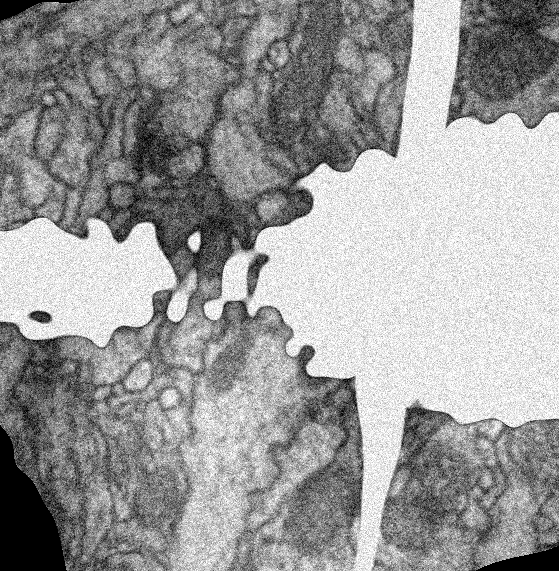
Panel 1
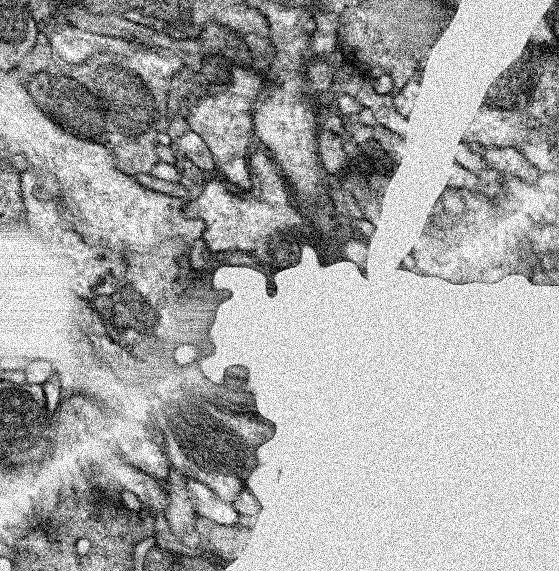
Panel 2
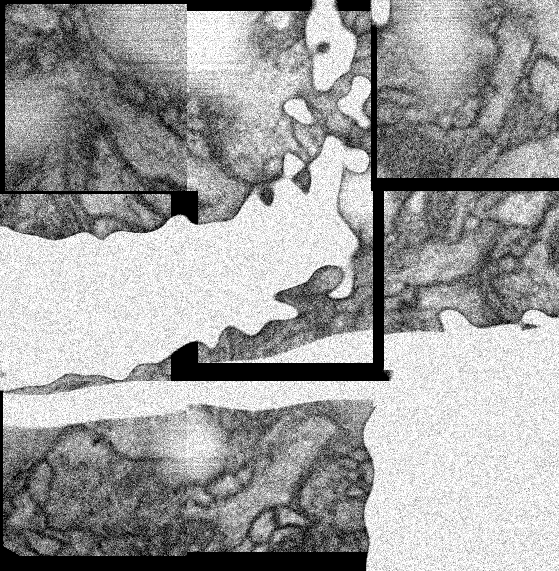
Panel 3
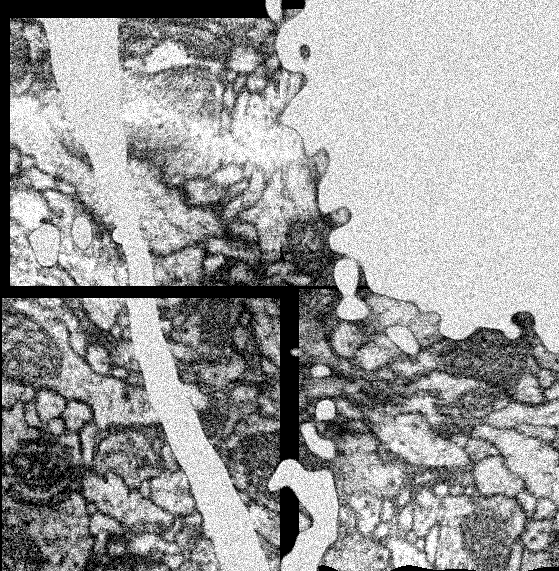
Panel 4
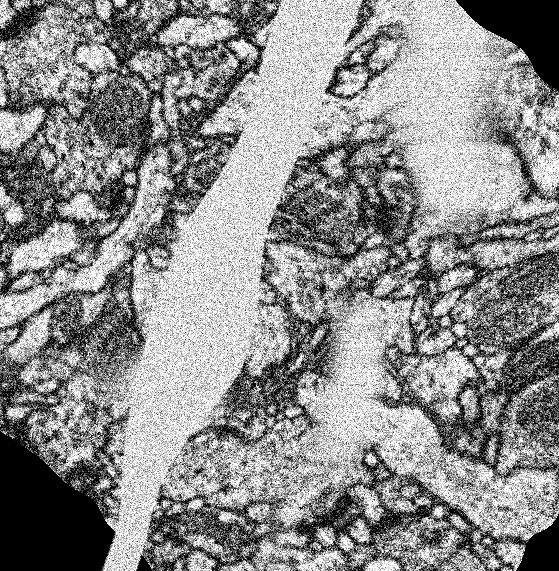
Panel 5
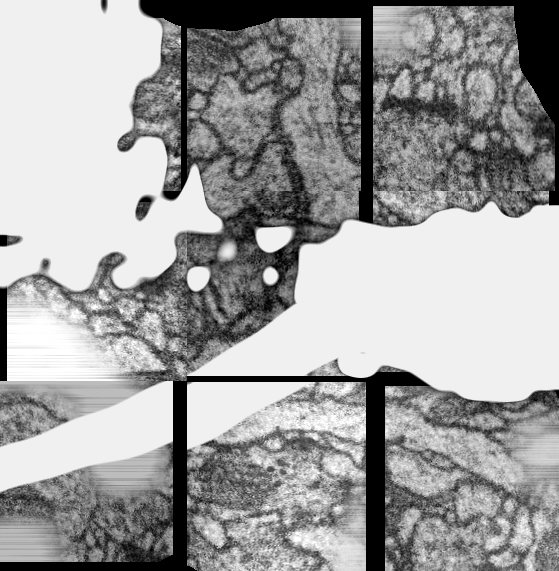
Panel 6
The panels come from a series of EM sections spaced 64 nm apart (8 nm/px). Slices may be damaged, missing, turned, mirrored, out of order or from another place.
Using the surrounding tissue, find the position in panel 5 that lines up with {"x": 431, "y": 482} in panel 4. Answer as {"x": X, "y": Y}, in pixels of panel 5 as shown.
{"x": 33, "y": 220}

